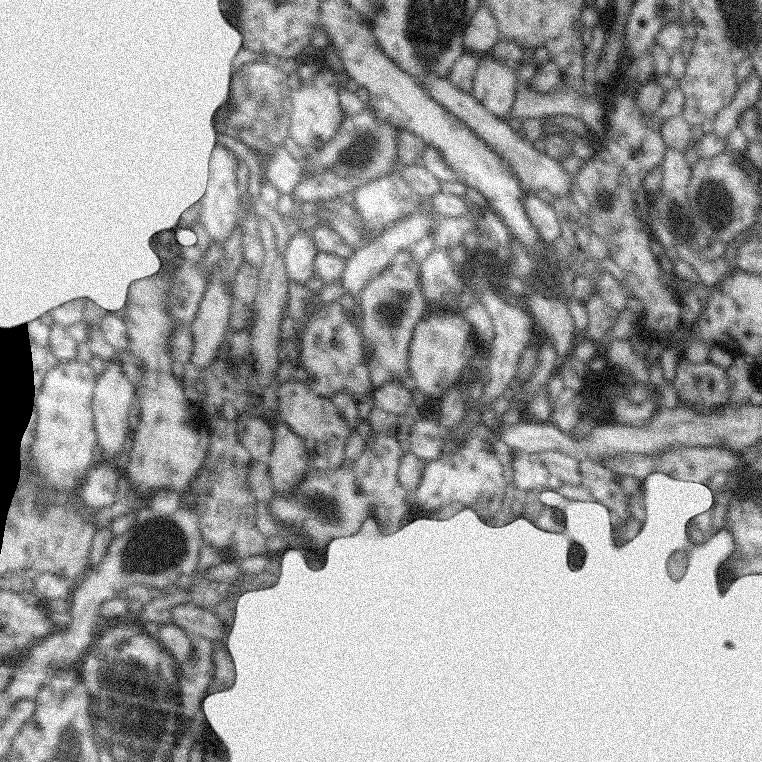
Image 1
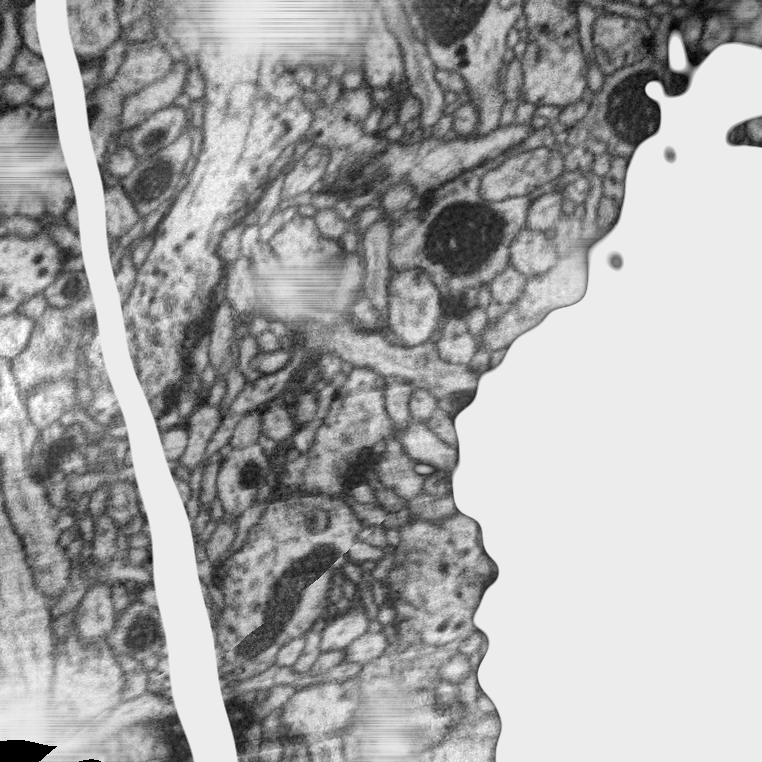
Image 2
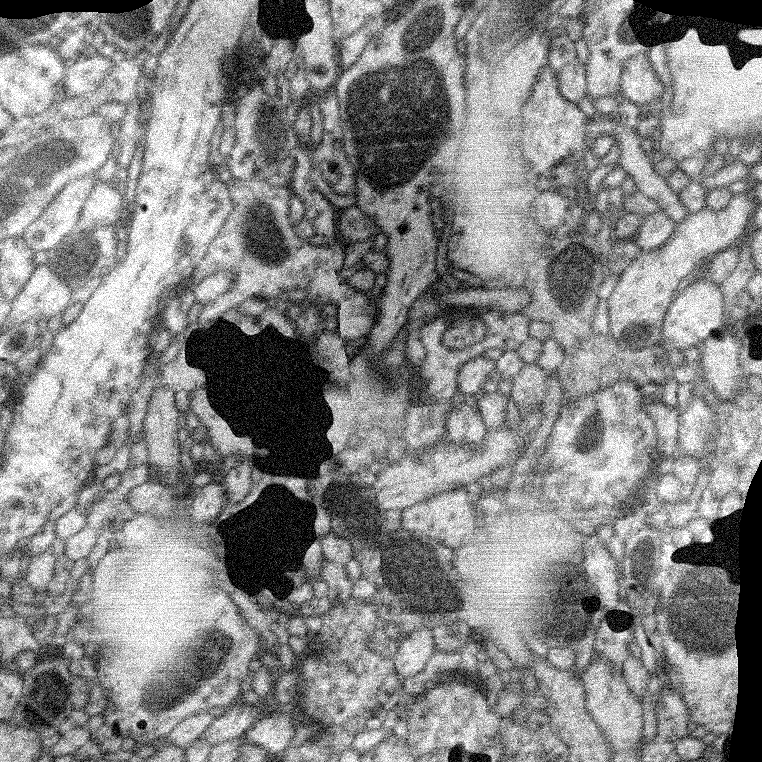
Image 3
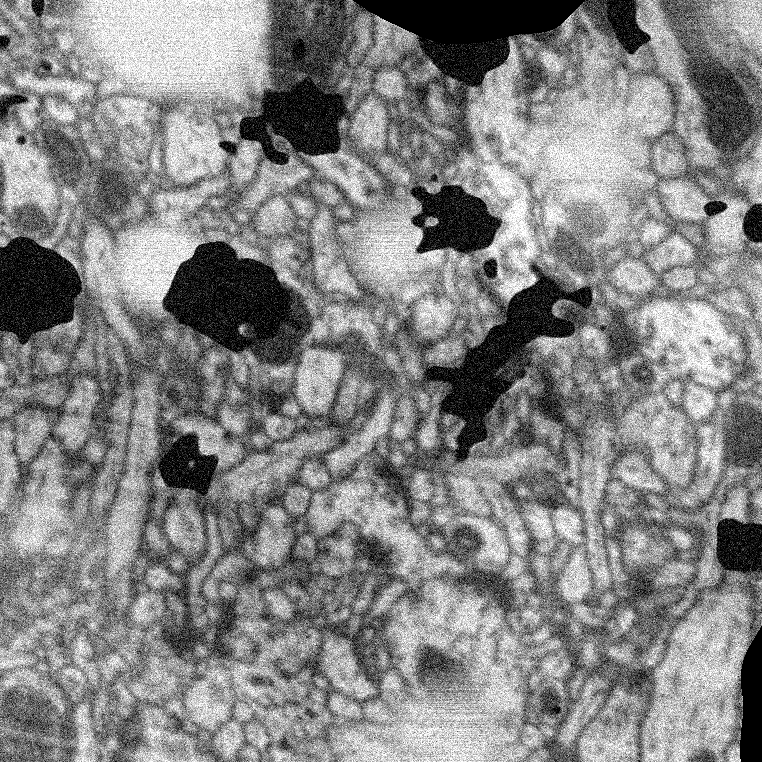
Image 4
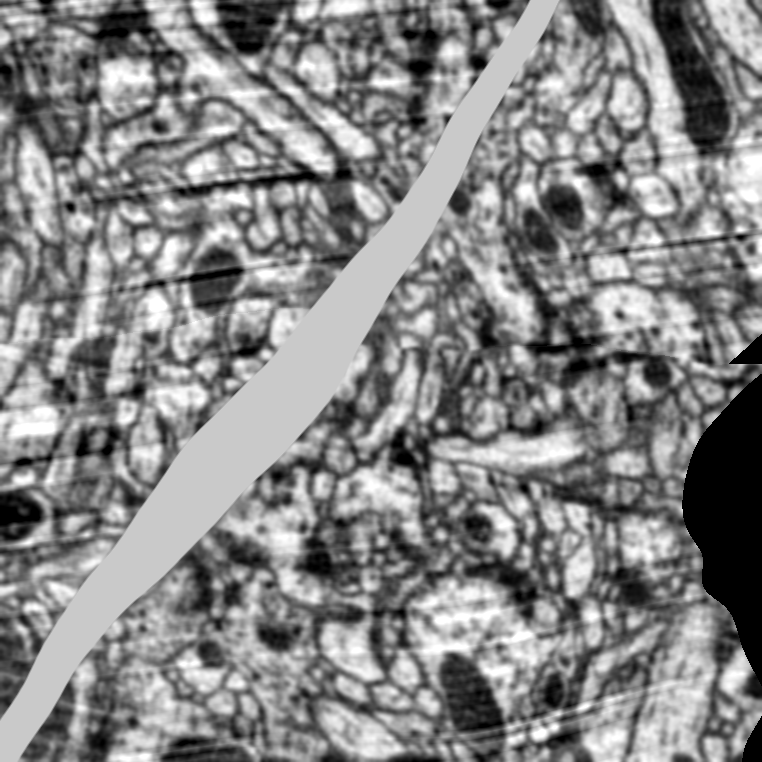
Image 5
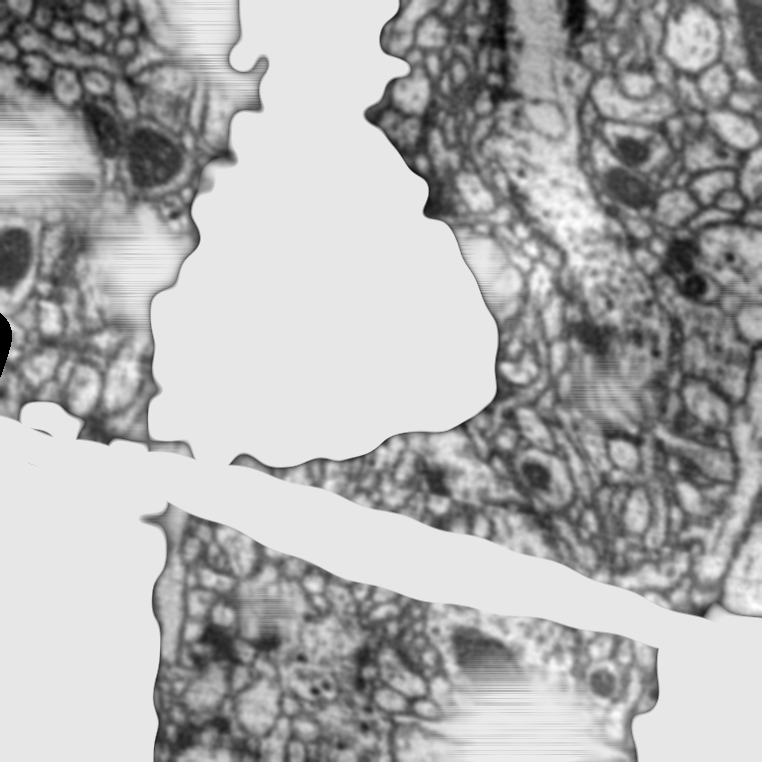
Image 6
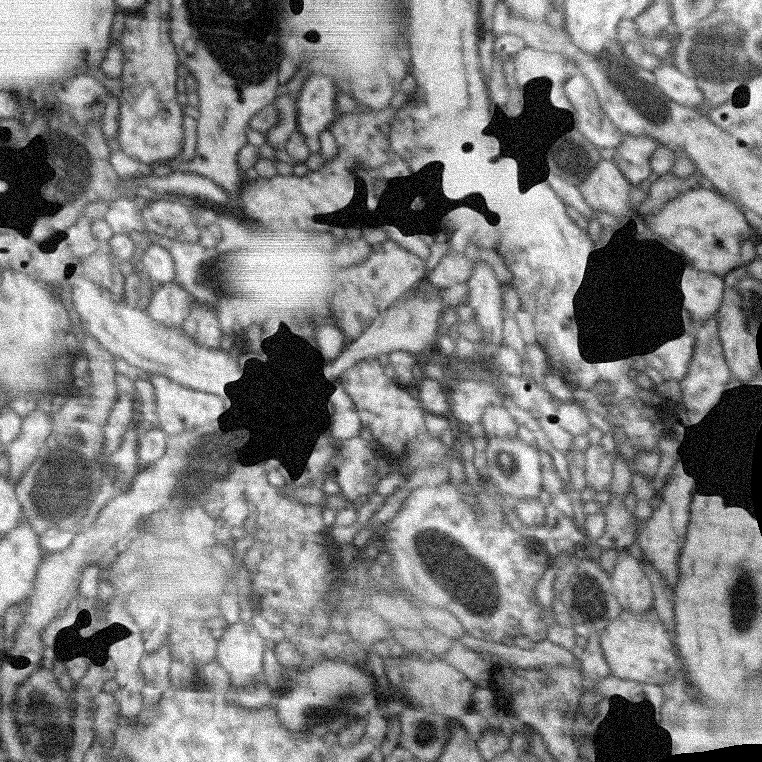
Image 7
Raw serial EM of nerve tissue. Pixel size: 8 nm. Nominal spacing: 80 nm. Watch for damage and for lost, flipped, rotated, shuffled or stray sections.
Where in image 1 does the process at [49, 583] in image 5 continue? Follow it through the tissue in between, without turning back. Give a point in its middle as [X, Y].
[187, 616]

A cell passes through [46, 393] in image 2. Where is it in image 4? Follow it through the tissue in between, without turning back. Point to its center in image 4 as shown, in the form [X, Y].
[631, 468]

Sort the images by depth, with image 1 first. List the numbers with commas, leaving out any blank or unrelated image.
1, 5, 4, 6, 2, 7, 3

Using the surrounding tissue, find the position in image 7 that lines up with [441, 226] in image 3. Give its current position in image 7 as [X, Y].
[190, 114]

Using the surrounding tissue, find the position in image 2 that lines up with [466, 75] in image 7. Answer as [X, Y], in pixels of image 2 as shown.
[226, 57]

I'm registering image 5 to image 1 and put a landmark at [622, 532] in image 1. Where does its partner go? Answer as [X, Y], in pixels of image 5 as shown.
[529, 541]

